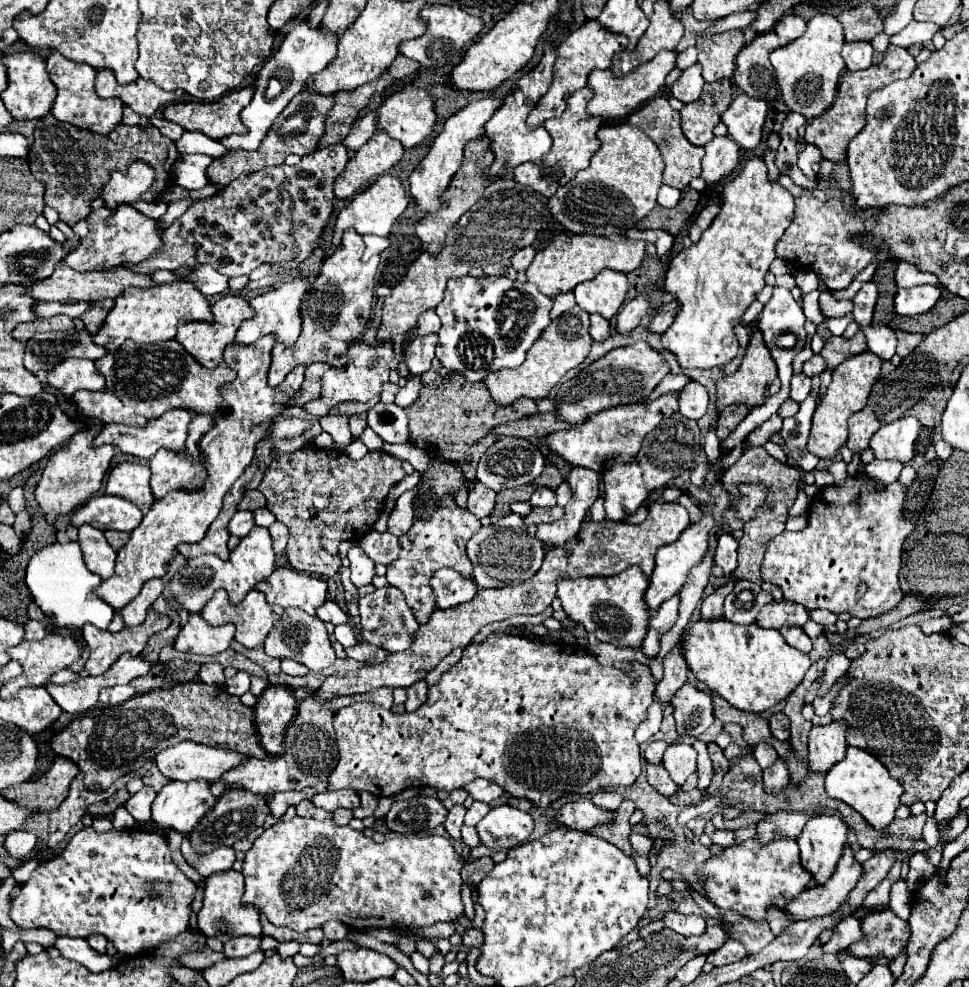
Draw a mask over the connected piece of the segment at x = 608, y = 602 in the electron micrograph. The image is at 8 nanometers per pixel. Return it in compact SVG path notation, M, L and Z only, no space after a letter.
M628 566L624 574L610 578L558 580L558 598L562 600L564 612L600 642L608 642L616 648L640 648L650 620L648 608L644 608L644 588L648 588L648 580L638 566Z

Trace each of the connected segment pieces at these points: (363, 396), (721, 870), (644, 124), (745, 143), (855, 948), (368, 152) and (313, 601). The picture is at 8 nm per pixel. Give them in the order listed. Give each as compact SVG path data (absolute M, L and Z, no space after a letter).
M354 342L348 348L348 364L344 368L330 368L322 376L322 394L318 400L312 400L304 406L304 410L312 416L324 416L330 408L342 402L368 402L374 396L380 396L380 388L384 382L388 382L390 362L394 358L392 342L382 342L378 346L370 346L364 342Z
M752 838L740 846L730 846L704 862L700 878L706 884L712 904L722 910L736 910L754 920L762 920L768 906L784 908L784 904L804 892L806 884L812 880L812 876L800 864L798 844L790 838L780 838L766 846Z
M658 96L658 98L652 98L650 102L646 102L642 108L638 108L636 112L632 112L628 116L628 122L636 128L640 128L642 132L646 132L660 148L662 156L664 156L664 162L666 162L666 170L664 170L664 184L668 186L674 186L678 190L686 188L688 182L692 178L698 178L700 176L700 160L704 156L704 148L698 148L694 144L690 144L684 136L682 136L682 130L680 130L680 114L668 104L666 98Z
M740 94L732 100L726 112L722 112L720 120L728 128L728 136L736 140L742 148L752 150L762 140L762 126L766 120L768 102L748 98L746 94Z
M880 910L870 912L862 918L862 932L864 940L850 944L846 948L846 954L858 956L858 958L888 958L900 954L900 950L906 948L910 932L908 922L900 920L892 910Z
M384 132L374 136L348 160L344 172L334 180L334 196L348 200L374 178L388 172L402 158L402 144Z
M276 568L266 580L256 584L256 590L266 596L268 604L294 606L308 614L316 614L316 608L326 602L328 592L324 580L292 568Z

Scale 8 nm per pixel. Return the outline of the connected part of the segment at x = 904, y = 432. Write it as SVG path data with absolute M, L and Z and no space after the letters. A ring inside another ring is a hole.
M904 416L892 424L886 424L870 440L874 458L908 464L914 456L914 442L918 438L918 432L920 422L916 416Z

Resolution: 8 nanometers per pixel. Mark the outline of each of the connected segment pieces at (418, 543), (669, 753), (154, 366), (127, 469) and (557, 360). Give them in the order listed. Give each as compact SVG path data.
M452 496L436 500L434 510L426 510L426 506L420 504L418 500L414 500L414 508L418 508L414 510L416 512L414 526L400 536L402 552L398 560L388 564L386 580L390 586L396 586L404 594L408 608L412 608L414 612L414 618L420 624L424 624L430 618L430 614L436 610L430 578L438 568L456 568L462 574L472 574L472 564L466 556L466 542L472 534L480 530L482 524L468 510L458 508Z
M670 744L664 752L662 764L670 772L670 778L682 786L686 778L696 770L696 750L690 744Z
M176 340L158 344L124 342L116 352L108 352L104 358L96 360L96 368L106 378L106 390L118 396L124 404L134 406L134 410L148 420L160 418L164 412L174 408L184 408L194 414L214 414L222 404L220 388L230 384L236 376L236 372L226 364L212 370L196 364L196 360L184 352Z
M122 462L110 472L106 482L106 494L122 496L136 504L142 510L142 514L146 514L156 500L152 496L148 480L150 480L148 466L136 462Z
M576 306L570 314L564 314L556 320L552 320L552 324L538 338L538 342L530 348L528 358L520 368L500 370L500 372L490 374L484 380L492 400L500 406L512 406L520 398L530 398L530 400L546 398L548 392L558 384L558 380L568 370L580 366L584 362L584 358L588 356L590 346L592 346L592 344L588 344L588 340L592 340L588 334L588 312L584 312Z

